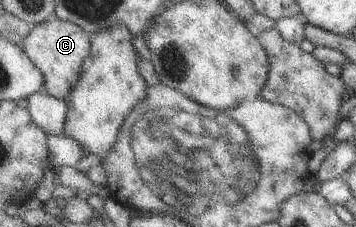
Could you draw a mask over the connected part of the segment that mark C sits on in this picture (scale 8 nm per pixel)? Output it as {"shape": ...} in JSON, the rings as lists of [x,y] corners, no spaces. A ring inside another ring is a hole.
{"shape":[[[53,16],[46,22],[36,25],[26,37],[24,52],[44,75],[44,90],[53,97],[66,100],[78,86],[83,73],[83,62],[91,51],[89,32],[70,21],[61,21]]]}

